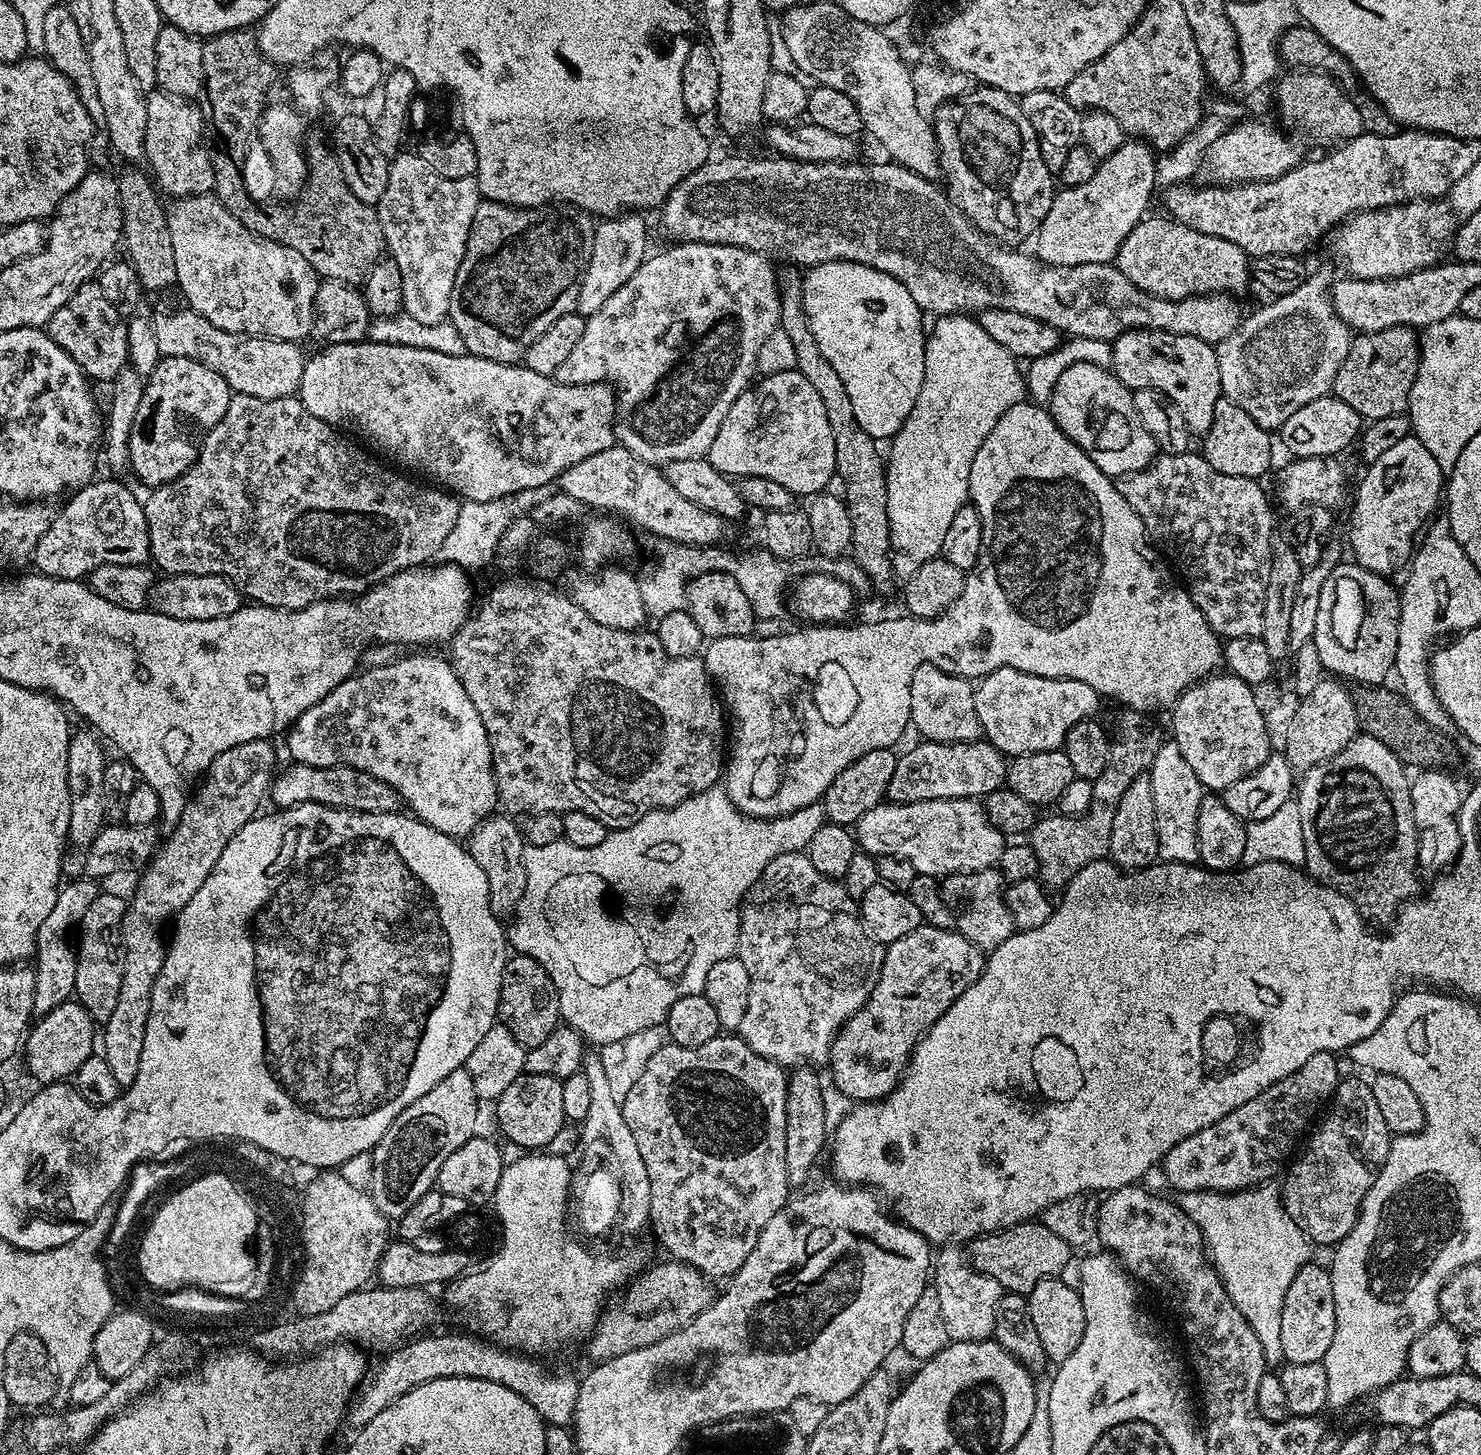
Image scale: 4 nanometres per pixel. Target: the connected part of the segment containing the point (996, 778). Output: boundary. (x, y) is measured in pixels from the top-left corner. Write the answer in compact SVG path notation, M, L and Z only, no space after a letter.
M970 740L959 744L919 742L909 752L900 752L894 766L894 778L890 778L887 799L893 804L918 802L919 800L975 800L1005 787L1009 761L987 740Z

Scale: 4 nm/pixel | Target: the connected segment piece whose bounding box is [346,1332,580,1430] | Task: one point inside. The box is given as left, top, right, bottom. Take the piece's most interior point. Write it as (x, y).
(422, 1359)

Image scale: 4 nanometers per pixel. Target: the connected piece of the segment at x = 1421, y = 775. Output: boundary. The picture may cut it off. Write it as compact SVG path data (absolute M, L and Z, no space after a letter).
M1420 770L1410 780L1410 802L1418 842L1416 863L1421 873L1440 874L1451 869L1460 856L1460 847L1464 845L1459 821L1462 811L1460 788L1446 773L1444 770Z

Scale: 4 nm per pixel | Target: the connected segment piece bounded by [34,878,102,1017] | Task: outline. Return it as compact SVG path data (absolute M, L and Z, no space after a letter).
M72 878L57 891L54 910L46 914L42 926L38 926L36 935L36 950L34 953L34 1013L37 1017L53 1012L67 1000L73 999L76 987L74 974L76 973L76 944L68 941L68 931L79 925L80 919L90 910L90 902L100 895L101 885L92 878Z

